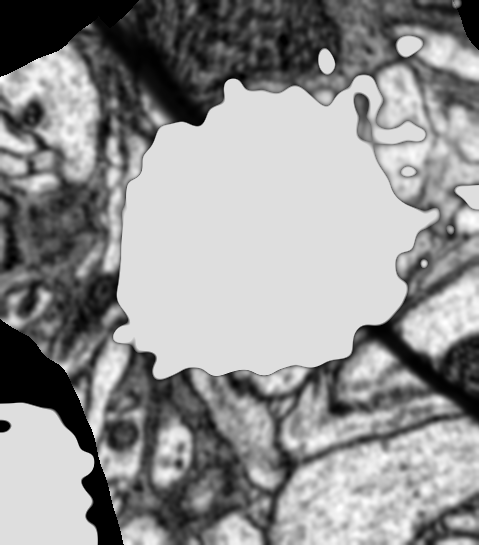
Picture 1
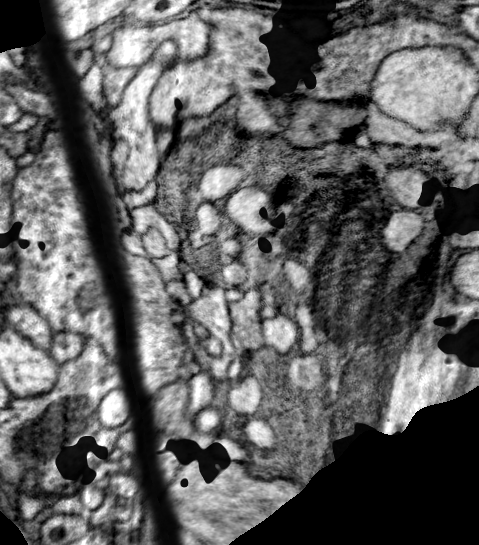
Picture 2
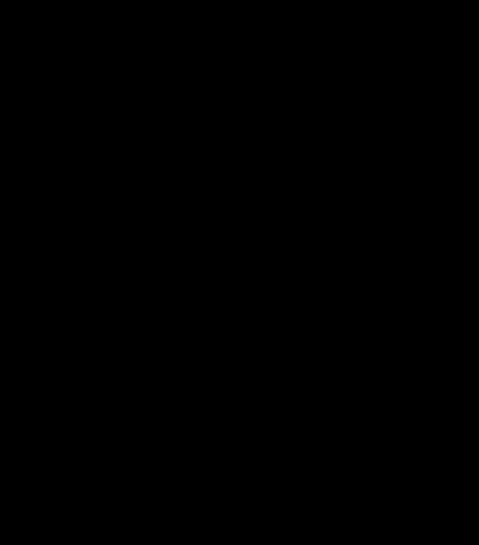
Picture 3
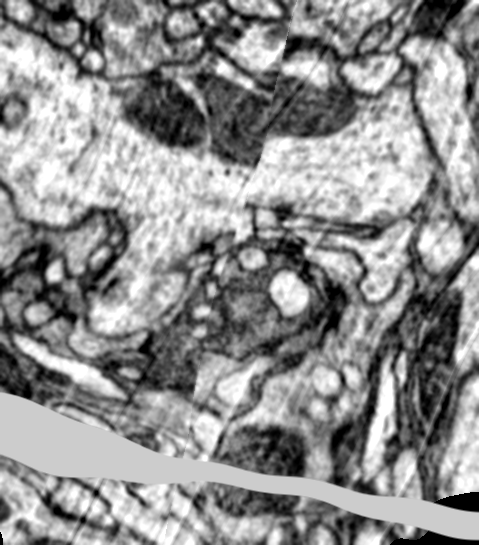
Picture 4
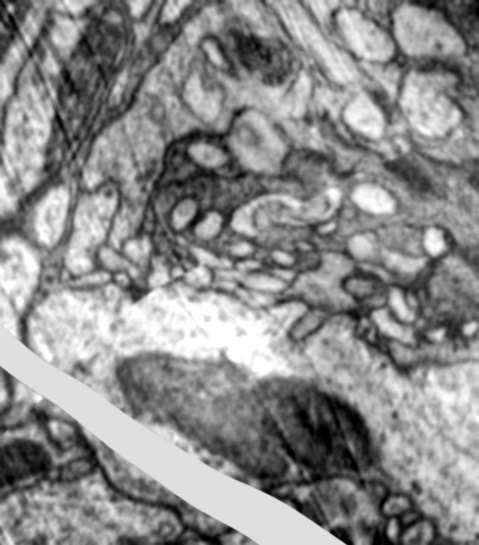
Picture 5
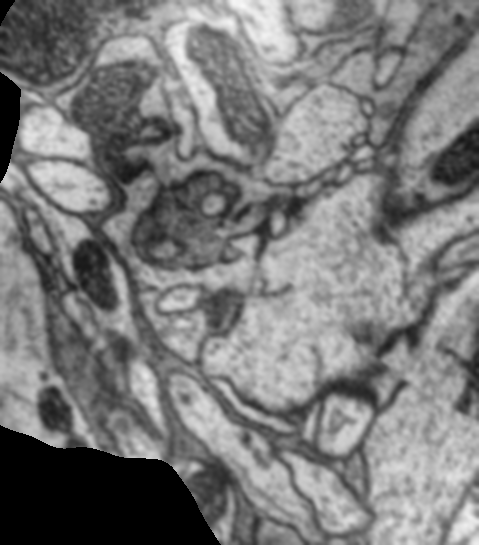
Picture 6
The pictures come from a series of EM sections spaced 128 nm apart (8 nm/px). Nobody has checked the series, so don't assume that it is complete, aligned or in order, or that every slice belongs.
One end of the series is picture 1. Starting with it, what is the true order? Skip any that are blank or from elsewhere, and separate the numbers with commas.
1, 6, 4, 5, 2

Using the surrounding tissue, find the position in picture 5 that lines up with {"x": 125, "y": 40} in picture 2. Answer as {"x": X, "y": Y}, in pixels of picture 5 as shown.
{"x": 64, "y": 242}

